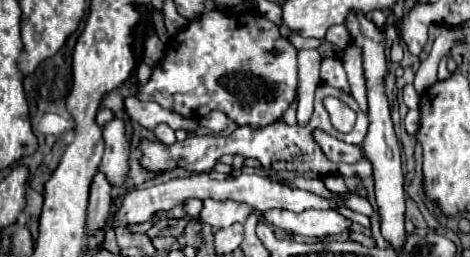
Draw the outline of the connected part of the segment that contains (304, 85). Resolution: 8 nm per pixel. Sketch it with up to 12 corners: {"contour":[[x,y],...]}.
{"contour":[[299,50],[297,122],[309,124],[321,54]]}

